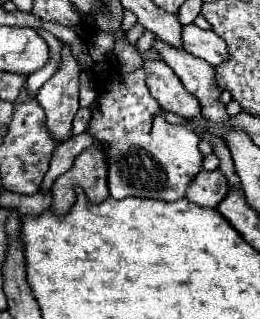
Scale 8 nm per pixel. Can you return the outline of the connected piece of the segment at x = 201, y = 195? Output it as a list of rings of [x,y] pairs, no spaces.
[[[202,170],[188,186],[186,198],[204,208],[216,208],[228,194],[230,186],[220,170]]]

